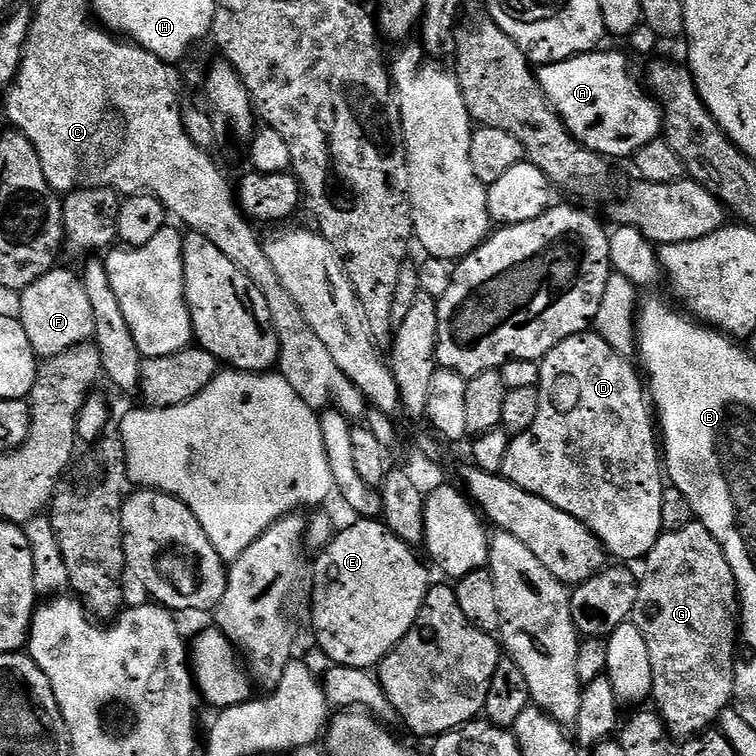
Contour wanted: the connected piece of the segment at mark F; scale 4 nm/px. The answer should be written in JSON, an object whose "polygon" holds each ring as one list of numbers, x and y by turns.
{"polygon":[[57,266,51,268,38,282,19,293,20,325,26,330,26,338,30,338,30,346,37,357,57,356,79,344,87,344,96,335,94,309,90,306,90,298,86,295,86,286,79,275,76,276,68,268]]}

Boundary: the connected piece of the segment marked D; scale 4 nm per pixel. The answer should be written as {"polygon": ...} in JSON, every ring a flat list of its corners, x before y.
{"polygon":[[596,330,574,334,570,338,558,342,558,346,554,346,554,350,546,353,544,359,539,361,540,405,538,406,538,418,534,418,534,426,530,426,530,430,512,437,502,473,507,480,514,482,514,486,518,486,522,490,550,502,550,506,558,506,558,510,566,510,566,514,578,518,578,522,585,524,604,543,604,549,609,557,616,559,617,556,620,559,617,561,620,562,643,561,654,550,661,532,664,531,662,526,662,494,666,487,666,472,662,467,662,444,658,439,658,424,654,419,654,408,650,403,650,396,646,391,646,384,641,373,638,368,638,373,636,373,635,366,626,357,624,352,614,350,614,346,610,342,606,342]]}

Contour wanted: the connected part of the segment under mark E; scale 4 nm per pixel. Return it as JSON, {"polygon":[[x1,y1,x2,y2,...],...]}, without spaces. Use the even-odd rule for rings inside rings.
{"polygon":[[360,518,355,521,349,528,342,527,333,535,332,539,327,543,326,547,319,554,320,564,324,568,328,568,328,581,315,581,314,587,310,592,310,604,312,600,312,628,316,631,315,643,325,652,326,655,333,660,335,665,350,666,351,668,367,668,375,669,381,660,386,658,386,654,390,654,390,650,394,650,394,646,398,646,398,642,402,642,402,638,406,638,406,634,410,634,410,630,414,626,414,622,420,617,422,606,426,602,426,596,430,587,430,579,428,580,429,565,416,557,417,549,413,545,402,542,402,538,398,538,388,529,387,524,376,518]]}

